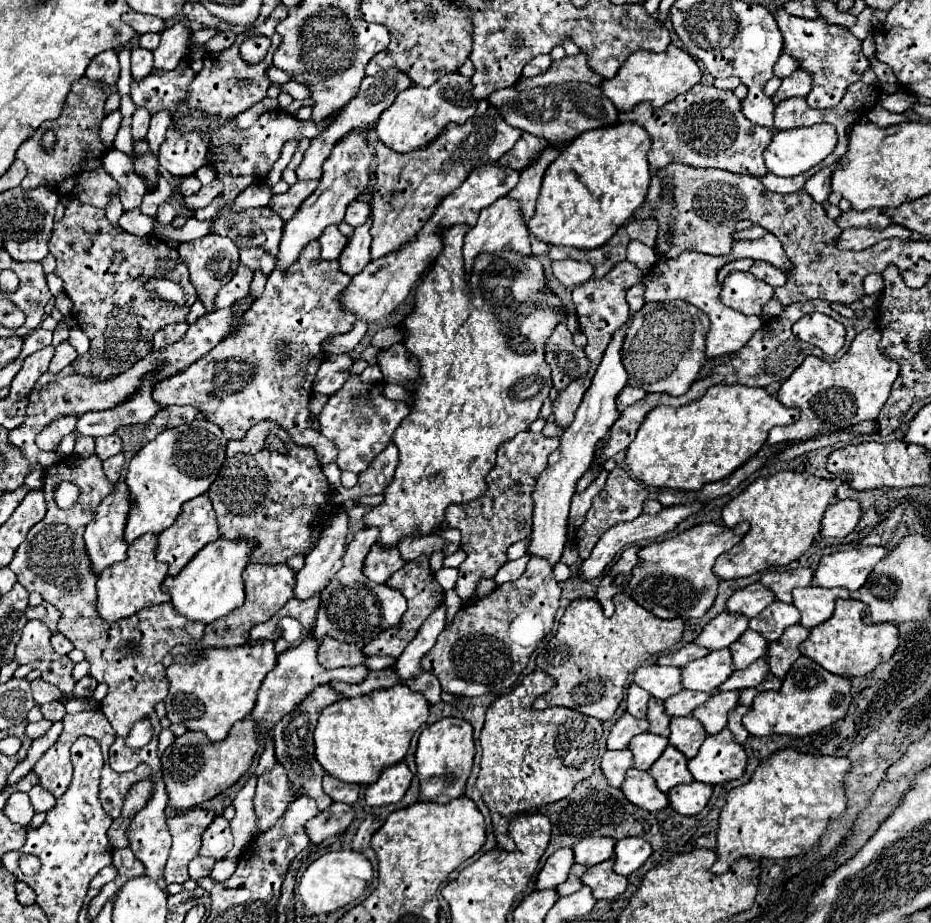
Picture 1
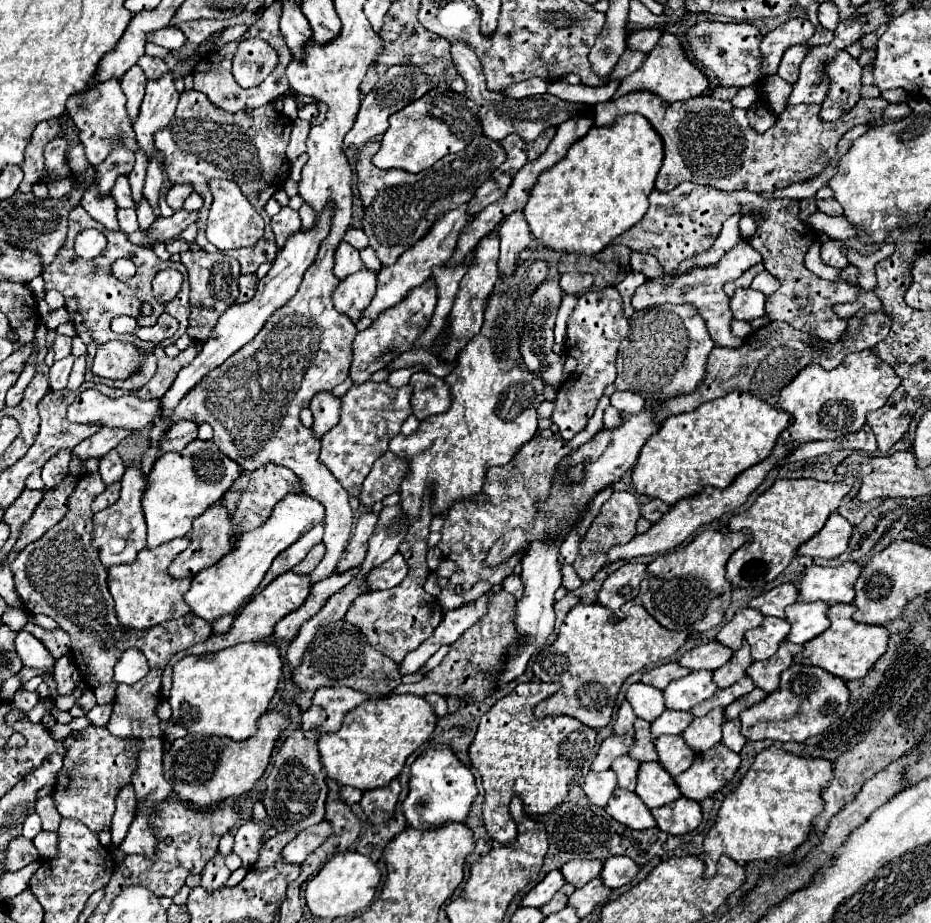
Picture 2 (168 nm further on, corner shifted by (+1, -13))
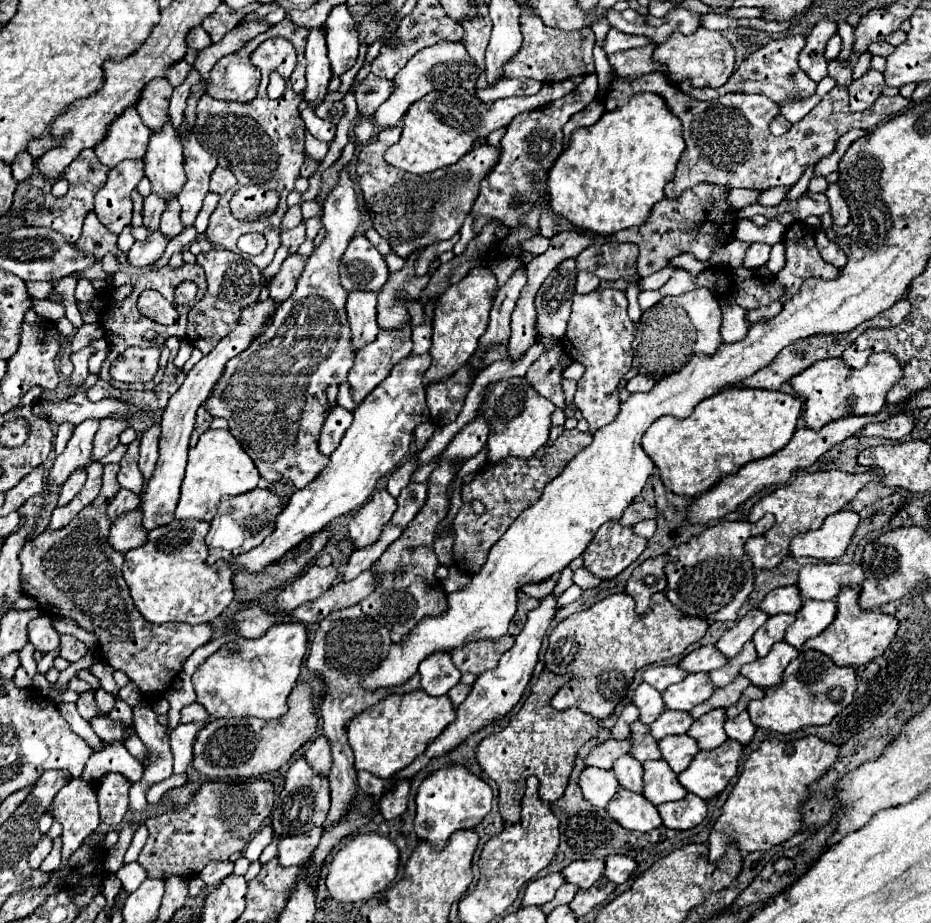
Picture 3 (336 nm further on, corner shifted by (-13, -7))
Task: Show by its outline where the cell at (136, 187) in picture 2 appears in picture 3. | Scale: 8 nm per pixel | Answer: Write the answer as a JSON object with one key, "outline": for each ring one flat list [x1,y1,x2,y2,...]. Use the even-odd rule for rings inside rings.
{"outline":[[150,192,150,196,144,198,144,224,150,228,150,230,158,230,158,222,160,222,160,214,164,212,166,208,166,202,156,194,156,192]]}

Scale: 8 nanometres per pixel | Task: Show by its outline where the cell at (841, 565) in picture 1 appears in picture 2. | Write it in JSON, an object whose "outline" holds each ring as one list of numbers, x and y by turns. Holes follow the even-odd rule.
{"outline":[[844,562,836,568,810,566,804,572,804,578,798,586,798,594,804,602,824,600,828,604,852,602,854,600,854,582,860,574,856,562]]}

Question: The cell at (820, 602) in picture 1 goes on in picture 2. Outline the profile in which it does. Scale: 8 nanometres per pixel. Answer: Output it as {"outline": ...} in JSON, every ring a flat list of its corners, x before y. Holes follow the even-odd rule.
{"outline":[[802,600,788,606,786,608,786,620,792,626,788,640,794,644,806,644,808,640,822,634,830,626,830,620,826,616,828,608,830,606,826,602,806,604]]}

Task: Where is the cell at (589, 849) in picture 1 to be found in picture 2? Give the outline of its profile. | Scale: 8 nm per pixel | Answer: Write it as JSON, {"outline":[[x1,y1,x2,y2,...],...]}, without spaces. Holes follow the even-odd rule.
{"outline":[[574,860,566,862,566,866,562,866,560,872,566,882,574,884,576,888,582,888,590,880,598,878,600,870,602,870,602,860]]}

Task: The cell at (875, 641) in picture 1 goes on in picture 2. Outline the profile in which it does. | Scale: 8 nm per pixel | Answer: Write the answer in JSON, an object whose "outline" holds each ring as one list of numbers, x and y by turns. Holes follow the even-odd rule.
{"outline":[[834,604,828,610,830,628,822,632,818,638,804,644,804,650,794,656,800,664,812,664,828,670,830,674,842,678,842,680,856,680,864,678,866,672,872,668,872,664,886,652,888,646,888,630,884,626,874,624,858,624,852,620,852,614,856,612,854,604]]}

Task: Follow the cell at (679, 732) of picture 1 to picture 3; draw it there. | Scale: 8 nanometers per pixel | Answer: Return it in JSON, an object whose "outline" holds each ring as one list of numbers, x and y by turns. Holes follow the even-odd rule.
{"outline":[[688,734,666,736,666,738,660,740,658,744,660,744,662,758,670,764,670,768,672,768,676,774,680,774,682,770,686,770,688,764,692,762,692,758,700,752,696,740,690,738]]}

